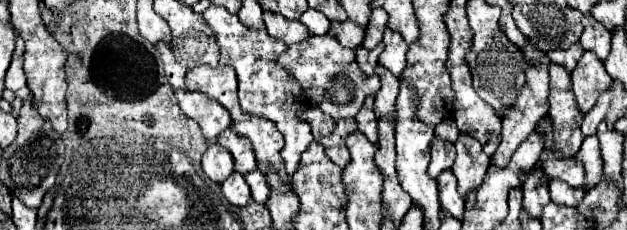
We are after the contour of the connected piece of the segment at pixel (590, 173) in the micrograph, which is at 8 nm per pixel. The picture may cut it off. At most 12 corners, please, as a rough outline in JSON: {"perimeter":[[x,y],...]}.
{"perimeter":[[586,136],[576,158],[584,162],[587,193],[602,180],[598,136]]}

